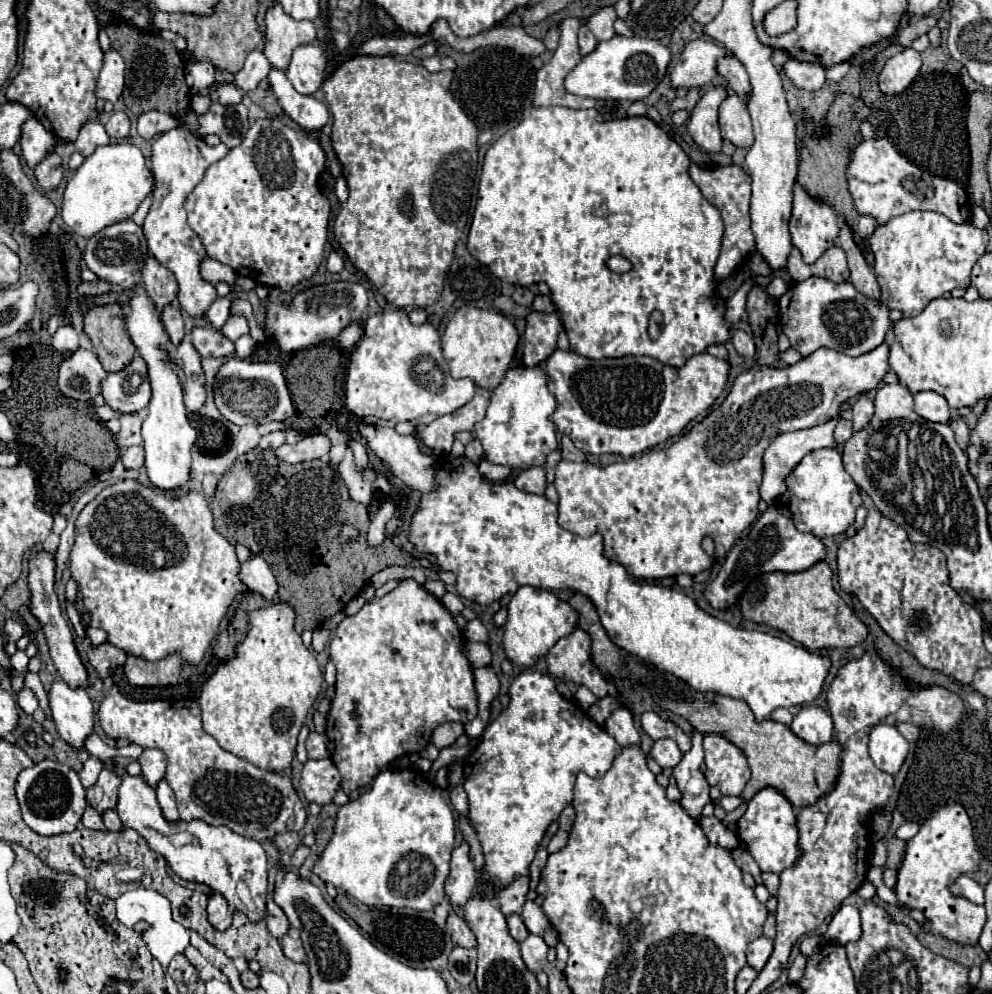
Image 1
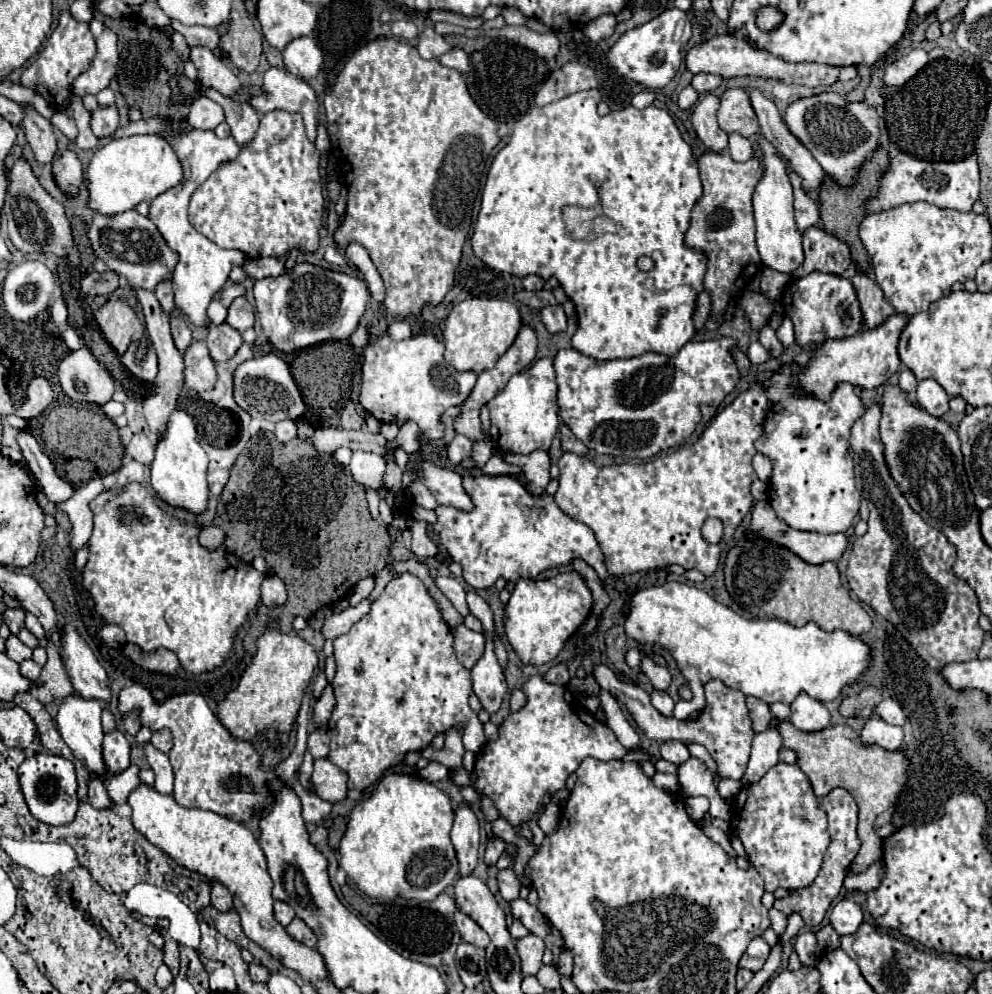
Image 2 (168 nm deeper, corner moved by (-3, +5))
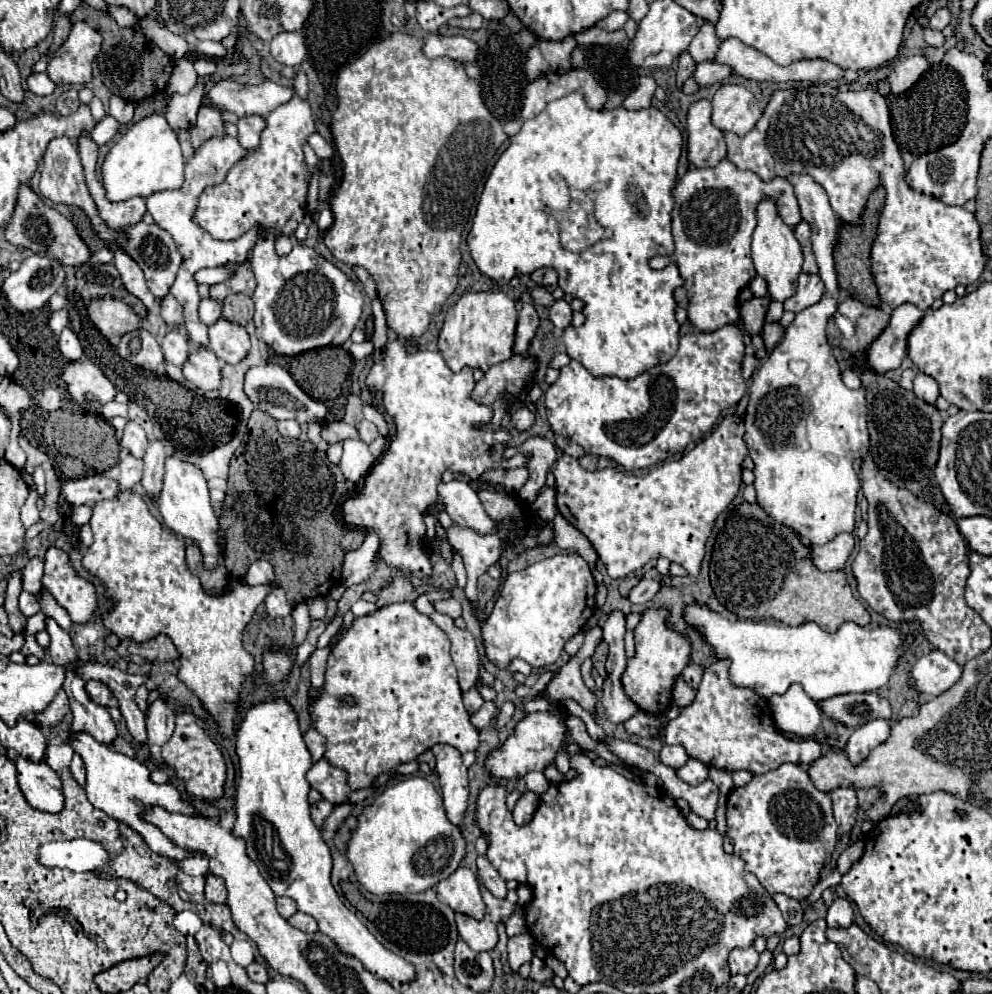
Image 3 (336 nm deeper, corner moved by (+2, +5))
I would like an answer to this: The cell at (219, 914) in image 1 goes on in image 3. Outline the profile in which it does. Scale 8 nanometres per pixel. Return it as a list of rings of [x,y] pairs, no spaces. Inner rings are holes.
[[[212,874],[206,876],[206,900],[216,902],[216,904],[226,902],[226,886],[224,886],[222,878],[212,876]]]

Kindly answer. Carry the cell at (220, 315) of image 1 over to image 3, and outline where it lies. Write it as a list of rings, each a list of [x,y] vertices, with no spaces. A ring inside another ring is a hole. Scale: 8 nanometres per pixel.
[[[208,298],[208,300],[200,300],[200,320],[204,322],[204,324],[214,324],[218,318],[222,316],[222,308],[220,308],[220,304],[216,302],[216,300],[212,300],[212,298]]]

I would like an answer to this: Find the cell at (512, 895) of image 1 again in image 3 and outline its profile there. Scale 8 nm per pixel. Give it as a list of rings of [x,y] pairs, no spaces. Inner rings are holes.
[[[478,856],[476,860],[478,864],[478,876],[484,882],[484,886],[496,896],[496,898],[506,898],[506,880],[498,874],[498,870],[490,864],[490,860],[486,856]]]

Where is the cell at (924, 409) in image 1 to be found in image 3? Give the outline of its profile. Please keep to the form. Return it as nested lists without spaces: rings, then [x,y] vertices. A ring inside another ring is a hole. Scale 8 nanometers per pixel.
[[[918,372],[916,378],[914,378],[914,394],[916,394],[920,400],[928,402],[930,406],[936,406],[936,398],[940,396],[940,394],[938,394],[938,384],[936,384],[936,380],[934,380],[932,376],[922,374],[922,372]]]

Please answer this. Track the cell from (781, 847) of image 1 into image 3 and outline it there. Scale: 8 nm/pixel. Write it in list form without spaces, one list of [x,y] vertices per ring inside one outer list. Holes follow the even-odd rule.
[[[796,764],[756,774],[746,786],[734,788],[728,794],[726,822],[734,854],[746,862],[746,870],[756,874],[766,892],[782,892],[796,900],[808,898],[836,846],[830,796],[816,790],[806,770]]]

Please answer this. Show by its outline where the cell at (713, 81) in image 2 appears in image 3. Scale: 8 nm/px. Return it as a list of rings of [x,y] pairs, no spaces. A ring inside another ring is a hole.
[[[702,62],[694,70],[694,80],[698,86],[712,86],[716,82],[724,82],[730,76],[730,68],[724,64],[714,64],[714,62]]]

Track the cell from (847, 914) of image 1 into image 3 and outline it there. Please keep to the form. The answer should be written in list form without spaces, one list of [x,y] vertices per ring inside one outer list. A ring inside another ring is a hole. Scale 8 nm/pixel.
[[[836,898],[828,908],[826,922],[830,928],[848,928],[854,922],[852,904],[846,898]]]

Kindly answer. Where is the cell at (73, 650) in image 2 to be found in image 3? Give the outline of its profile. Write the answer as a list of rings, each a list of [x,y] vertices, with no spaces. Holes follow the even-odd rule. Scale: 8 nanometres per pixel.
[[[86,682],[86,692],[92,698],[92,702],[100,704],[100,706],[118,706],[118,700],[114,698],[114,694],[110,692],[110,688],[102,682]]]

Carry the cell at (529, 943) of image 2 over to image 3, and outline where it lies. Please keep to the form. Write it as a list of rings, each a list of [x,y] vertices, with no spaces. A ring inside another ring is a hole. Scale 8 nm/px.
[[[520,934],[520,936],[512,936],[508,940],[508,964],[512,972],[518,972],[518,968],[526,962],[532,962],[534,952],[534,938],[530,934]]]

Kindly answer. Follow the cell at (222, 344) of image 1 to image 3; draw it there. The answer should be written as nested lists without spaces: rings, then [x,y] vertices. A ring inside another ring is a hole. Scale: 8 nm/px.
[[[220,318],[210,326],[208,348],[226,364],[238,364],[250,350],[250,340],[244,326]]]

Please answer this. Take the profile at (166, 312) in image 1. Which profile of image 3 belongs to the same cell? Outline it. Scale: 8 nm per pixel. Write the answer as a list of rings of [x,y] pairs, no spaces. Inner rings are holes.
[[[170,330],[162,340],[162,352],[166,356],[166,362],[174,366],[182,366],[186,362],[186,356],[190,354],[188,336],[180,330]]]

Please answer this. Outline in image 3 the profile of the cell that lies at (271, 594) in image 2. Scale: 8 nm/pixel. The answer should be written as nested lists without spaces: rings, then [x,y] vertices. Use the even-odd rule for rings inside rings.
[[[280,586],[272,588],[272,592],[266,596],[264,604],[266,604],[266,610],[272,618],[284,618],[292,612],[292,606],[286,600],[286,592]]]

